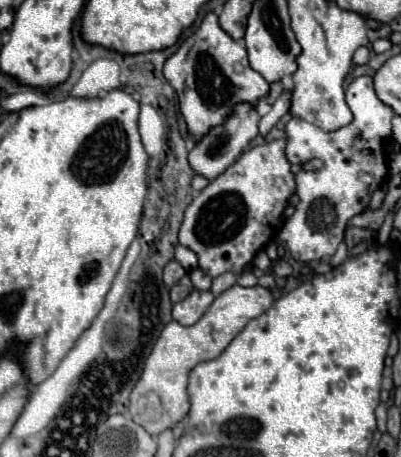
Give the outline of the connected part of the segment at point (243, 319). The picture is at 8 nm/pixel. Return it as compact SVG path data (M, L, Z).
M233 285L231 289L215 297L211 307L195 325L183 327L177 321L171 321L169 325L165 325L149 359L145 361L143 375L131 393L129 413L133 421L143 425L145 431L151 435L159 435L163 429L177 425L189 413L187 377L191 369L201 361L219 357L221 351L229 345L229 341L233 341L233 337L241 333L241 329L251 319L265 313L273 305L273 301L275 301L273 293L261 285L255 285L255 287Z

